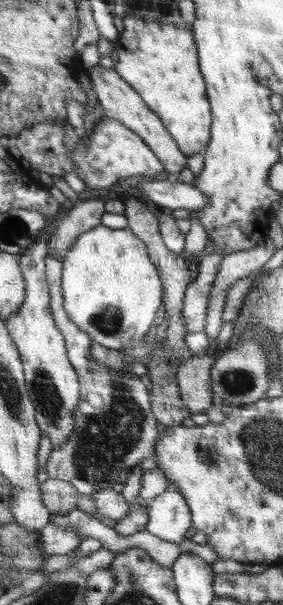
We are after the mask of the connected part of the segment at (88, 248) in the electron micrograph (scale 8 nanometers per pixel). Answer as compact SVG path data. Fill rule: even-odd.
M103 224L76 239L75 246L63 260L63 307L70 319L82 328L92 342L113 350L124 350L138 345L148 333L154 317L162 305L162 285L159 269L152 265L147 245L130 229L109 229Z

